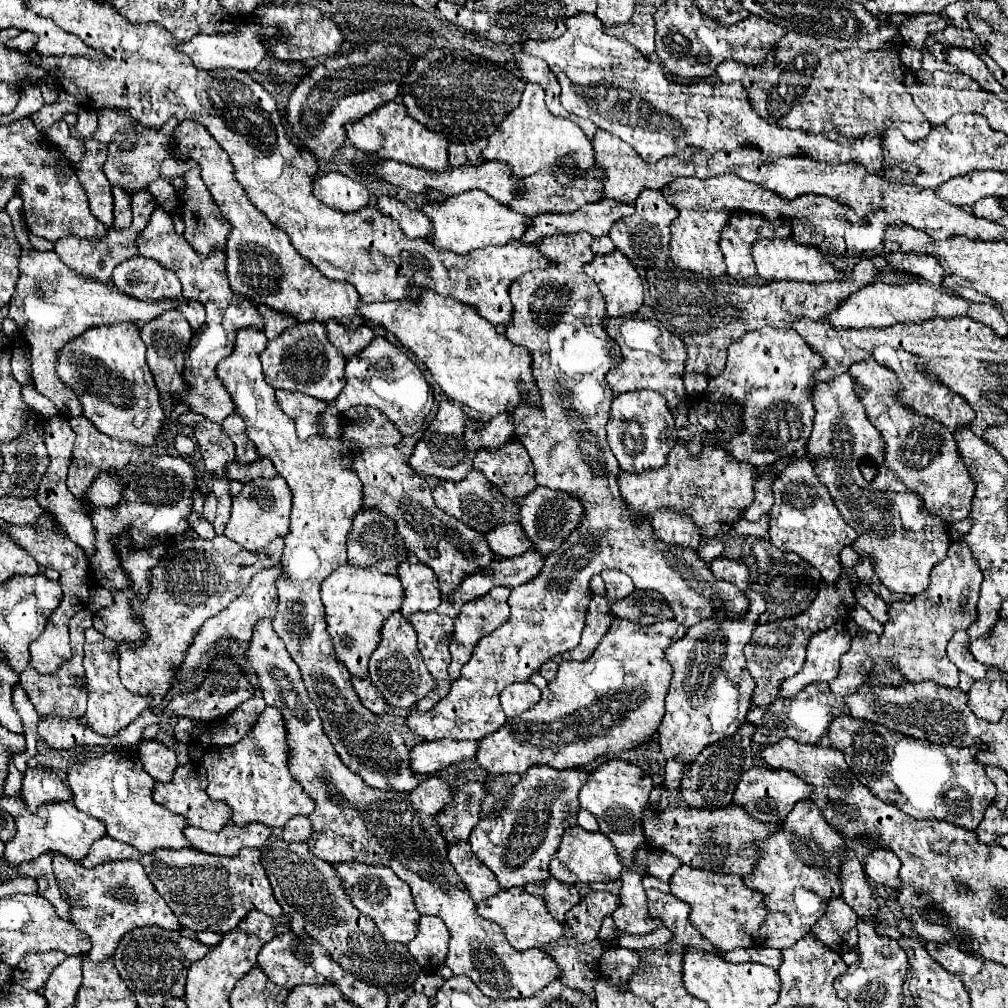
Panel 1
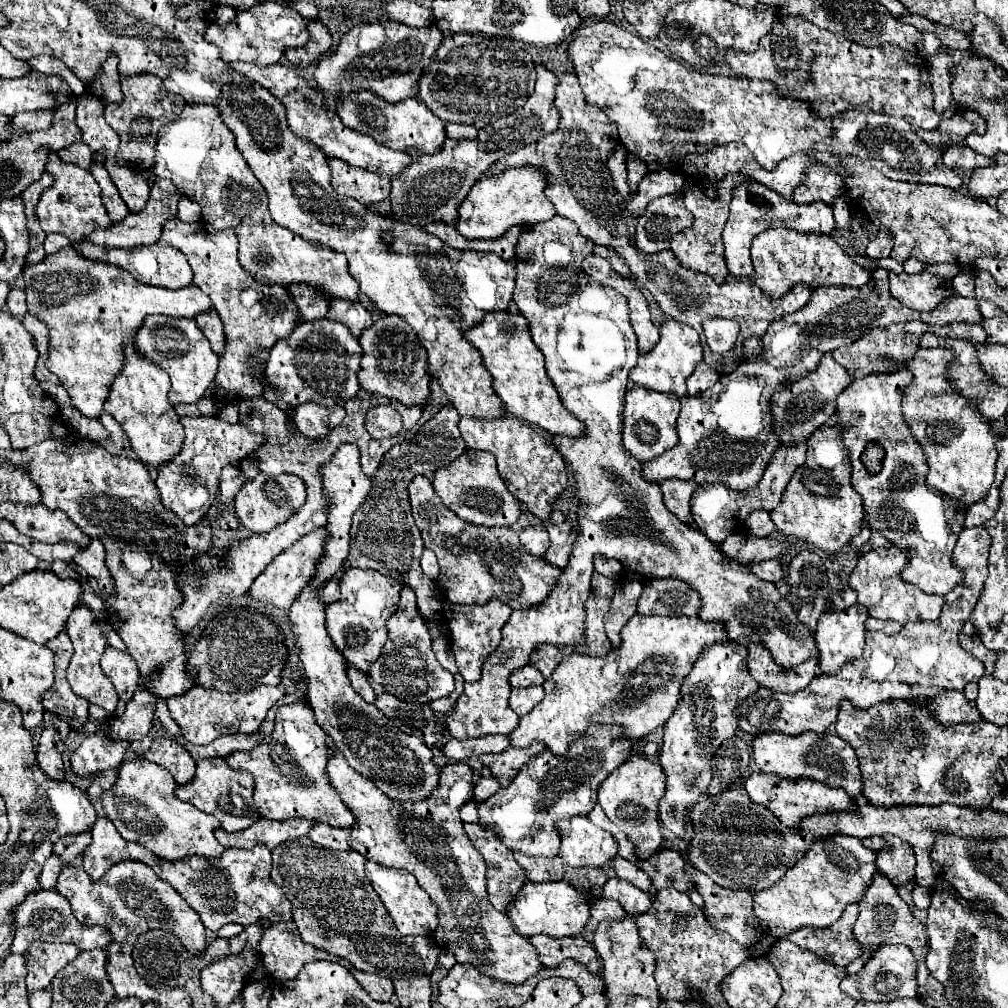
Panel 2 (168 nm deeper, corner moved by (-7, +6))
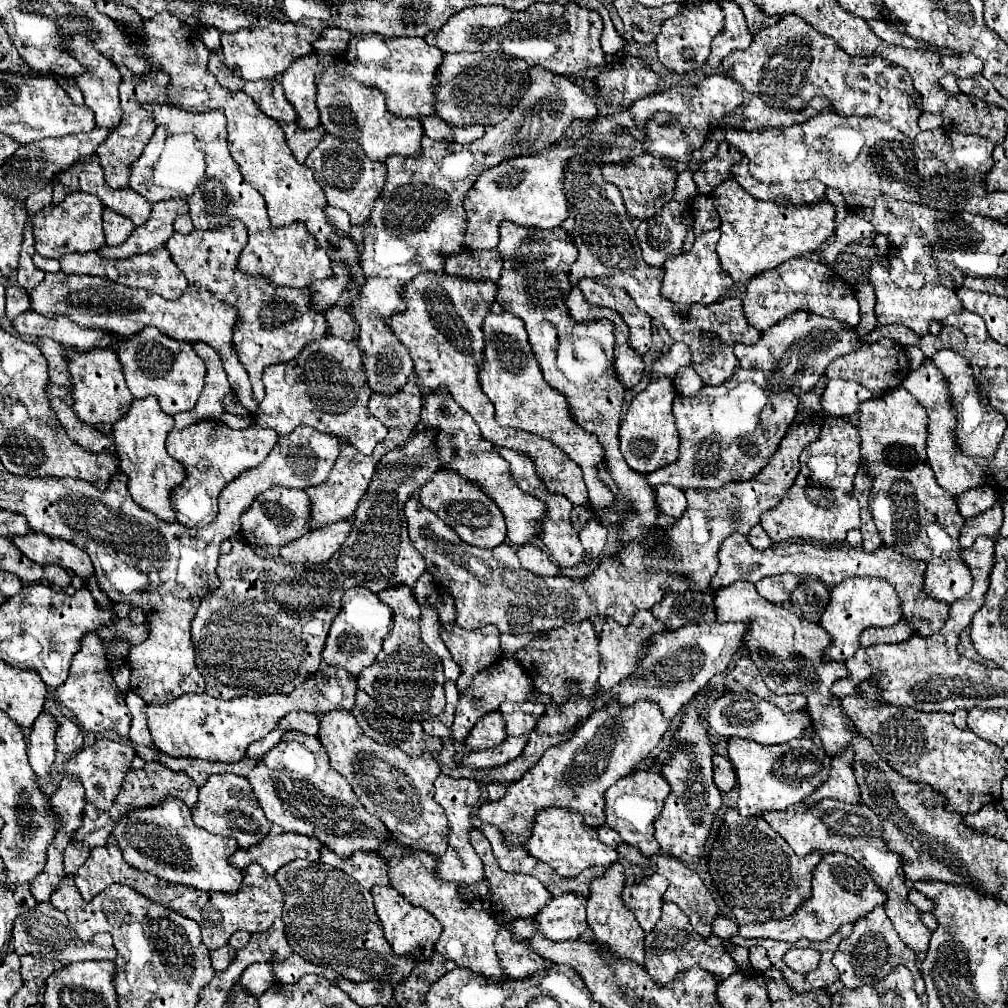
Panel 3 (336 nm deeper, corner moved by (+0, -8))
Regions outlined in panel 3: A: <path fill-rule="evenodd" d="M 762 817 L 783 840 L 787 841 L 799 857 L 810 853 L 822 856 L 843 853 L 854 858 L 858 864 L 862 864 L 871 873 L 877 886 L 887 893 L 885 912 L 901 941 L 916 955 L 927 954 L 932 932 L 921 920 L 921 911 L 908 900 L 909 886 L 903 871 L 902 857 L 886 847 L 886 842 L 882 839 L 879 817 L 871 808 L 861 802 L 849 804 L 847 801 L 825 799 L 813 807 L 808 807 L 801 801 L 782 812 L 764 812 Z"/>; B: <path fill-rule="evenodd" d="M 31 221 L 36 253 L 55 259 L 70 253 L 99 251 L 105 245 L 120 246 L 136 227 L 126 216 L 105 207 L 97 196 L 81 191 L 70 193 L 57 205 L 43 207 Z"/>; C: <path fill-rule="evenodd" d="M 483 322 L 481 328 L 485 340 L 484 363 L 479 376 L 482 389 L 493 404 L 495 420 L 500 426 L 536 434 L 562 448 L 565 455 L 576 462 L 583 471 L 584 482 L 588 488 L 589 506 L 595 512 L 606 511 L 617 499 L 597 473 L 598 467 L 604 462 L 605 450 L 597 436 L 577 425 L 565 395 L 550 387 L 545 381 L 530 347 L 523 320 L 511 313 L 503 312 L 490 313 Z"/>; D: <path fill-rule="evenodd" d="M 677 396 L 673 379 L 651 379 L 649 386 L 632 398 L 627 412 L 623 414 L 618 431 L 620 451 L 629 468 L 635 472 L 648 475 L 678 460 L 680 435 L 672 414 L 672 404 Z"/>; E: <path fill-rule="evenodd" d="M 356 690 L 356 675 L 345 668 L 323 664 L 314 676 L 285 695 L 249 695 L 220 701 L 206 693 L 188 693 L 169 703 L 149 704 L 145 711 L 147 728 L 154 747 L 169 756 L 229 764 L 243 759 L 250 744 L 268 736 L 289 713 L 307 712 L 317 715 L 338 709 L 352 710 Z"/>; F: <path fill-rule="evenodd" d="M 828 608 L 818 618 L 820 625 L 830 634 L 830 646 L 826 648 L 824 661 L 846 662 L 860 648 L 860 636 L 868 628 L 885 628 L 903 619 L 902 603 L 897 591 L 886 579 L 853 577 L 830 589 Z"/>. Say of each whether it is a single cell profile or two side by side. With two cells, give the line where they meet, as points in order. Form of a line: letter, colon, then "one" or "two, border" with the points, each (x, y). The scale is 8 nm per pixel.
A: one
B: two, border (106, 207), (101, 216), (101, 225), (106, 244)
C: one
D: one
E: one
F: one

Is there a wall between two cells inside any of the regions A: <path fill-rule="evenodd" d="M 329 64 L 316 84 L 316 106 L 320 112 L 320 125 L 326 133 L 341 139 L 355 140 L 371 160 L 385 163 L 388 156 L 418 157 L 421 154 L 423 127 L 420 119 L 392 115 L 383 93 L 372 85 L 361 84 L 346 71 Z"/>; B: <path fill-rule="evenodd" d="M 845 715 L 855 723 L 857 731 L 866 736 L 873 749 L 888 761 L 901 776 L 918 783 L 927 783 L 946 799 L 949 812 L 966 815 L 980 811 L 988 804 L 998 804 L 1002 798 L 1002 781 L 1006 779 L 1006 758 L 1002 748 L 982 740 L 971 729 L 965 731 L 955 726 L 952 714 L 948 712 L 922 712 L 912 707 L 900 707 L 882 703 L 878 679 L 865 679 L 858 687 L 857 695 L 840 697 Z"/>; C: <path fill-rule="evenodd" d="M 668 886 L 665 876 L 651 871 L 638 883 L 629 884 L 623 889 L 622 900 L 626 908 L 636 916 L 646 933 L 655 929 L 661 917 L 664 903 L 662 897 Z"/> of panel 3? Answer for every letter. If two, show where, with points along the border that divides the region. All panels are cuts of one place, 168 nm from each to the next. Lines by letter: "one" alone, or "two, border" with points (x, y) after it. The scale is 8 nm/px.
A: one
B: one
C: one

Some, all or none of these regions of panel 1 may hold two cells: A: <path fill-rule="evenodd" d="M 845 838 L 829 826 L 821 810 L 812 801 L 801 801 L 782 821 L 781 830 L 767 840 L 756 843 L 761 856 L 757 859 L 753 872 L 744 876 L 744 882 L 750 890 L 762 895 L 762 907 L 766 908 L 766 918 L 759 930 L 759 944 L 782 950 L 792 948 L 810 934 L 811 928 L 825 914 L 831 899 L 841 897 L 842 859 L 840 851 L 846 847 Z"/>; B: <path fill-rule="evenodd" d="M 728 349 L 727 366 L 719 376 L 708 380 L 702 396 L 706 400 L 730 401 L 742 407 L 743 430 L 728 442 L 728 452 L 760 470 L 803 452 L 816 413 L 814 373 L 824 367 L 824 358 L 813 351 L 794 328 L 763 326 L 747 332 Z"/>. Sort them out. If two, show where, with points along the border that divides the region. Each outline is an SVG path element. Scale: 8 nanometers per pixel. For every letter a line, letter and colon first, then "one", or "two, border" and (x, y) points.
A: one
B: one

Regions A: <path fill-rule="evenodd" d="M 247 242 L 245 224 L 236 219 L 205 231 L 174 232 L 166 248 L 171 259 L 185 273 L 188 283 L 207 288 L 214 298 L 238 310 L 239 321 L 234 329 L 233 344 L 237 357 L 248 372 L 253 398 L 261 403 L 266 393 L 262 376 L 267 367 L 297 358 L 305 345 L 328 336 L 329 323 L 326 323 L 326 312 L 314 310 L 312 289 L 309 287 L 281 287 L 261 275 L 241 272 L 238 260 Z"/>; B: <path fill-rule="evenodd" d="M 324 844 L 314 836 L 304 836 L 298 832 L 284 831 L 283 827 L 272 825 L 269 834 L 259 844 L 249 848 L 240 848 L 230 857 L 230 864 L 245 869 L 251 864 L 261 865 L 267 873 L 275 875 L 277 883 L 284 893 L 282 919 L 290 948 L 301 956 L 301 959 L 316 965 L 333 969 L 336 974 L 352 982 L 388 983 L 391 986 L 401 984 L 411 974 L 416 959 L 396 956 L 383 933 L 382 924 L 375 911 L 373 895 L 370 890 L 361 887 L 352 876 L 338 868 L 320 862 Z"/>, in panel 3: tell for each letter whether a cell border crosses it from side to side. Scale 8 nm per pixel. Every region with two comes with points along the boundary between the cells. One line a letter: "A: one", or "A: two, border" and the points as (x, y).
A: one
B: two, border (319, 861), (301, 858), (293, 859), (285, 863), (275, 874)

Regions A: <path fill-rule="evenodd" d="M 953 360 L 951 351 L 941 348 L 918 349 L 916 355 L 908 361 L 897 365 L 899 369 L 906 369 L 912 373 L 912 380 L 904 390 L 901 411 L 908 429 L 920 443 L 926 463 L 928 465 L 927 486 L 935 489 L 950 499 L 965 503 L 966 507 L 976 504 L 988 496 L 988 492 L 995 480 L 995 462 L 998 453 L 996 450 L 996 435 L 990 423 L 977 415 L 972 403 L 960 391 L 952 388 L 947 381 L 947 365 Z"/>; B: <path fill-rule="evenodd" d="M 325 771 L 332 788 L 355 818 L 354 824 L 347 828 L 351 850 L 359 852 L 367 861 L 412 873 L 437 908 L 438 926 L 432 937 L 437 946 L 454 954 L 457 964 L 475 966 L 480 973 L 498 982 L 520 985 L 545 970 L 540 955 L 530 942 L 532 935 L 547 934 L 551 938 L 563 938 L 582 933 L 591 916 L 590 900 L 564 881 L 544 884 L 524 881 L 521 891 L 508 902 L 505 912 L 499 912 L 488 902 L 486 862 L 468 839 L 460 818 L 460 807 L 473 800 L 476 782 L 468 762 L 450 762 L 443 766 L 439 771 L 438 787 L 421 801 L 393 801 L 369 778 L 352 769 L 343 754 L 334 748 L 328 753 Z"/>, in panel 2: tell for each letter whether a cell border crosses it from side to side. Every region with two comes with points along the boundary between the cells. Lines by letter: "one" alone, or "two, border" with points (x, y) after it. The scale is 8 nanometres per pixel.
A: one
B: two, border (505, 912), (511, 922), (511, 926), (518, 933), (529, 939)

